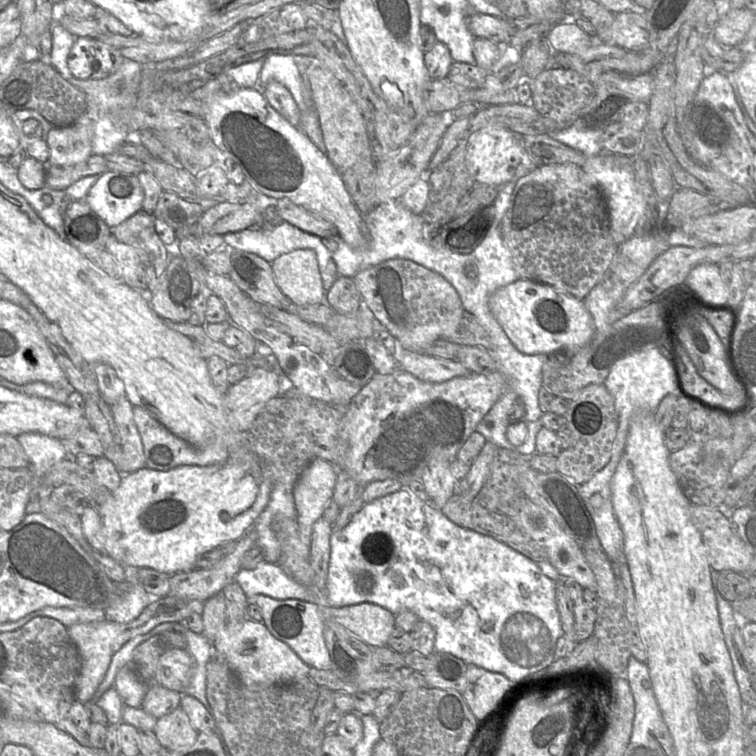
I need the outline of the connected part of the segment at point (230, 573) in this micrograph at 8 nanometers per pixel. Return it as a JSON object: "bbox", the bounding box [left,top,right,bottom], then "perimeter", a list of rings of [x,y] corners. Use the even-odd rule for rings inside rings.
{"bbox":[168,528,256,602],"perimeter":[[[252,528],[236,543],[233,552],[210,569],[197,569],[170,575],[168,597],[205,602],[230,583],[242,569],[243,556],[256,546],[256,531]]]}

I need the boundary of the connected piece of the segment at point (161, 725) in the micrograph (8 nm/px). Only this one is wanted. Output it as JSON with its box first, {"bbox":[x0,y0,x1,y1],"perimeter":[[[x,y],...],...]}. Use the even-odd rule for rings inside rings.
{"bbox":[154,707,198,751],"perimeter":[[[180,707],[157,719],[154,732],[161,744],[170,751],[193,745],[198,737],[187,713]]]}

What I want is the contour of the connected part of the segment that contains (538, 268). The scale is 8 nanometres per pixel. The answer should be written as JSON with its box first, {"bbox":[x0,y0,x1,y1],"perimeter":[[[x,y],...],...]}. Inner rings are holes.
{"bbox":[500,163,619,300],"perimeter":[[[572,163],[539,165],[517,180],[500,231],[521,278],[551,286],[580,300],[604,279],[619,247],[609,230],[601,191]]]}

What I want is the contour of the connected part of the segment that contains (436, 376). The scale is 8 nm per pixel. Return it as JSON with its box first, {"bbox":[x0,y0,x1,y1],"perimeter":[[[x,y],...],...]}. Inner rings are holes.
{"bbox":[394,349,470,383],"perimeter":[[[401,349],[394,357],[401,369],[425,382],[439,383],[470,374],[469,370],[455,359],[442,359],[423,352]]]}

